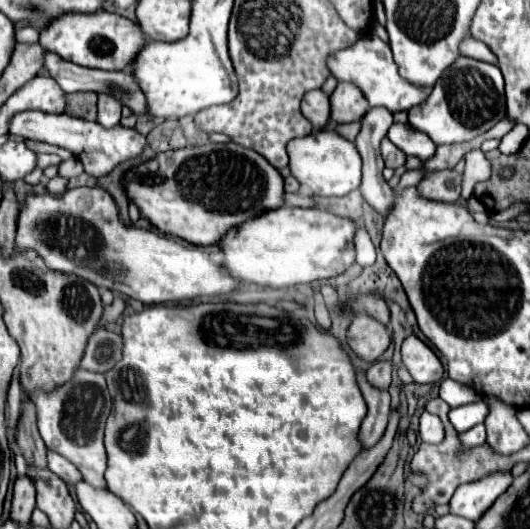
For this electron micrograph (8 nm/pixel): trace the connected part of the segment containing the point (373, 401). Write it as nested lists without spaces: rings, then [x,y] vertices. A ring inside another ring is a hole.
[[[361,369],[357,371],[357,381],[359,381],[359,387],[361,387],[363,399],[367,403],[367,409],[369,409],[367,417],[363,419],[359,437],[361,437],[361,443],[363,443],[363,449],[369,449],[385,433],[385,427],[387,427],[387,421],[389,421],[389,413],[391,413],[389,391],[371,387],[367,377],[365,377],[365,371],[361,371]]]

